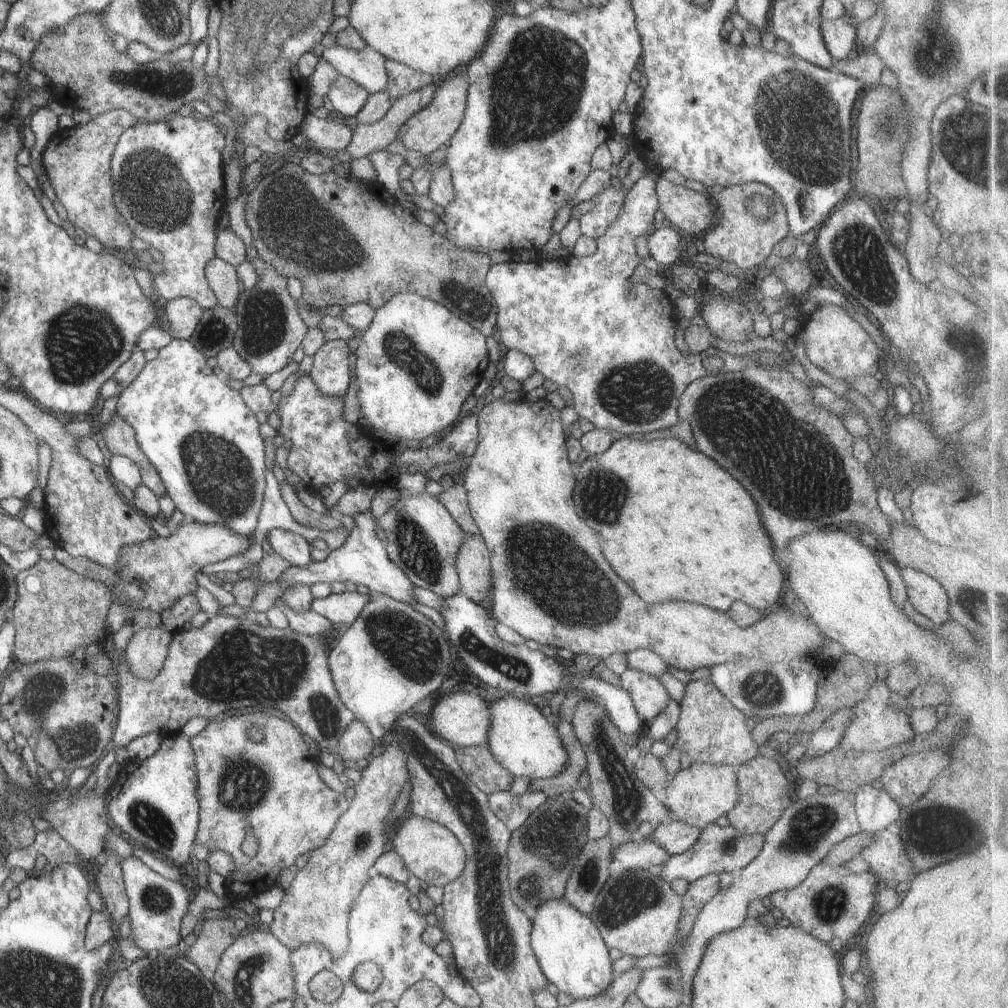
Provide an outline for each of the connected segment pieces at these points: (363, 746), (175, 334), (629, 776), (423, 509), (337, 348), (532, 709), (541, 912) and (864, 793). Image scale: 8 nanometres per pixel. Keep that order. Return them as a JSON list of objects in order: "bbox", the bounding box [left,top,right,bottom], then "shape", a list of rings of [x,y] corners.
[{"bbox":[333,719,374,760],"shape":[[[354,719],[346,727],[344,734],[340,737],[339,743],[333,751],[340,754],[343,760],[360,760],[371,756],[374,748],[374,738],[365,724],[358,719]]]},{"bbox":[164,297,203,339],"shape":[[[176,297],[164,303],[170,334],[174,339],[189,339],[203,315],[203,308],[190,297]]]},{"bbox":[571,699,673,849],"shape":[[[582,699],[576,705],[571,720],[574,734],[581,742],[587,758],[587,772],[591,780],[588,793],[593,806],[600,809],[609,820],[609,834],[614,849],[622,843],[637,840],[640,824],[650,821],[660,825],[662,820],[673,818],[671,810],[636,776],[635,763],[626,757],[630,742],[616,728],[605,706],[592,699]]]},{"bbox":[377,486,466,597],"shape":[[[395,486],[400,494],[398,501],[380,518],[377,524],[387,532],[387,553],[414,586],[428,588],[442,597],[460,594],[459,574],[455,565],[460,547],[466,537],[452,515],[437,497],[426,492],[407,495],[406,490]]]},{"bbox":[309,339,350,397],"shape":[[[344,339],[325,343],[313,354],[314,365],[309,375],[325,395],[344,397],[350,384],[350,350]]]},{"bbox":[486,693,567,779],"shape":[[[499,693],[488,699],[489,731],[486,744],[494,758],[514,776],[541,779],[558,774],[567,765],[567,754],[561,743],[556,722],[547,719],[541,708],[526,698]]]},{"bbox":[531,896,613,999],"shape":[[[563,896],[548,899],[535,906],[532,922],[531,947],[552,990],[584,999],[600,994],[613,980],[612,960],[595,922]]]},{"bbox":[854,785,901,834],"shape":[[[864,785],[854,795],[854,800],[857,819],[862,831],[876,834],[886,828],[894,827],[899,819],[901,813],[900,805],[883,788],[878,790],[872,785]]]}]

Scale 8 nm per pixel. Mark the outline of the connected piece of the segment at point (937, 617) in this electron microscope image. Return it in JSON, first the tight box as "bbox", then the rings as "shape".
{"bbox":[900,567,951,626],"shape":[[[910,567],[901,568],[900,574],[907,588],[908,601],[920,614],[936,626],[951,619],[948,613],[949,596],[939,582]]]}

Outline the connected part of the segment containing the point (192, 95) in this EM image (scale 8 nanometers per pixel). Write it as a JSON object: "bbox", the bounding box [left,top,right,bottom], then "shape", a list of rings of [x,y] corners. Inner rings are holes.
{"bbox":[30,12,228,123],"shape":[[[85,12],[84,14],[80,14],[80,16],[76,16],[76,18],[72,18],[72,20],[70,20],[70,22],[68,22],[68,24],[65,24],[62,28],[57,28],[56,30],[47,32],[40,37],[36,48],[32,51],[32,54],[30,55],[30,64],[32,69],[38,70],[38,72],[41,72],[42,74],[44,74],[44,76],[46,76],[46,78],[48,78],[48,80],[50,80],[50,91],[51,95],[53,96],[53,100],[56,100],[63,105],[69,105],[74,109],[88,110],[94,116],[99,116],[101,114],[107,113],[112,109],[124,109],[125,111],[129,111],[133,115],[135,115],[135,118],[139,122],[144,123],[159,123],[167,121],[169,118],[172,118],[172,116],[177,116],[178,110],[180,110],[180,108],[184,106],[184,104],[192,104],[193,102],[198,102],[199,100],[201,102],[204,101],[207,104],[206,100],[208,98],[208,95],[211,93],[214,94],[216,98],[228,104],[228,102],[226,102],[227,94],[225,88],[223,87],[223,84],[221,83],[218,75],[206,74],[203,67],[194,67],[194,64],[191,60],[179,61],[178,63],[170,63],[169,61],[166,61],[162,58],[158,58],[158,60],[150,61],[146,64],[138,64],[134,59],[128,56],[127,52],[121,53],[116,48],[115,42],[113,41],[113,38],[109,35],[109,32],[105,29],[104,24],[105,16],[103,12]]]}

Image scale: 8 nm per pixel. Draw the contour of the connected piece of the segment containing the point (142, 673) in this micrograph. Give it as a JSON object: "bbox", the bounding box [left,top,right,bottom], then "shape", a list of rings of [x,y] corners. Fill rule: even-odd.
{"bbox":[122,628,173,680],"shape":[[[163,628],[142,629],[130,638],[122,653],[129,670],[136,678],[152,680],[163,668],[173,634]]]}

